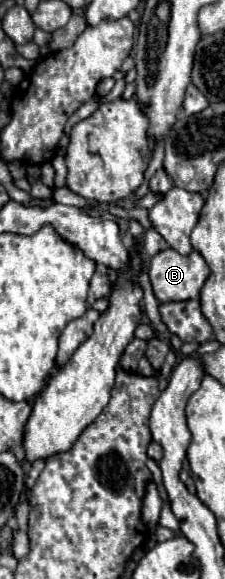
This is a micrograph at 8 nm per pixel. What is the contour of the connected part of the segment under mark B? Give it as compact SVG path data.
M165 249L149 263L153 293L161 303L199 299L199 291L207 277L209 267L197 251L179 255L175 249Z

